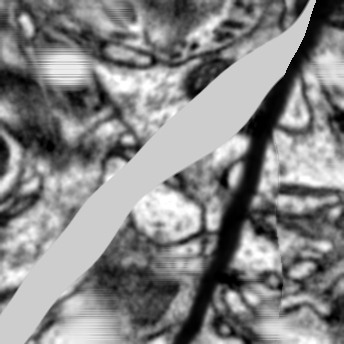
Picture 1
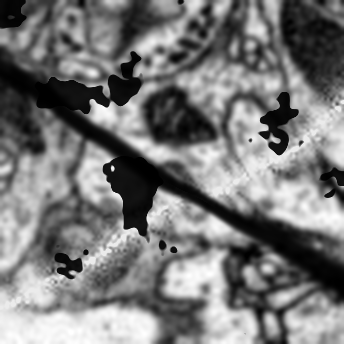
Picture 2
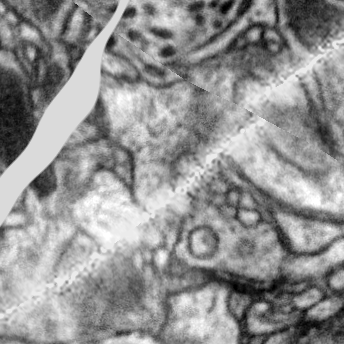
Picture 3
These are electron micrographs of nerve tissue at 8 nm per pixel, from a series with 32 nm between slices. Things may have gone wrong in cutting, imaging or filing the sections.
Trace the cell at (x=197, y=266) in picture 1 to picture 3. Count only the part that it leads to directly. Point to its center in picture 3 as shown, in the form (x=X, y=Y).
(x=162, y=258)

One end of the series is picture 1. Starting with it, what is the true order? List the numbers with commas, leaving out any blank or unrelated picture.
1, 2, 3

